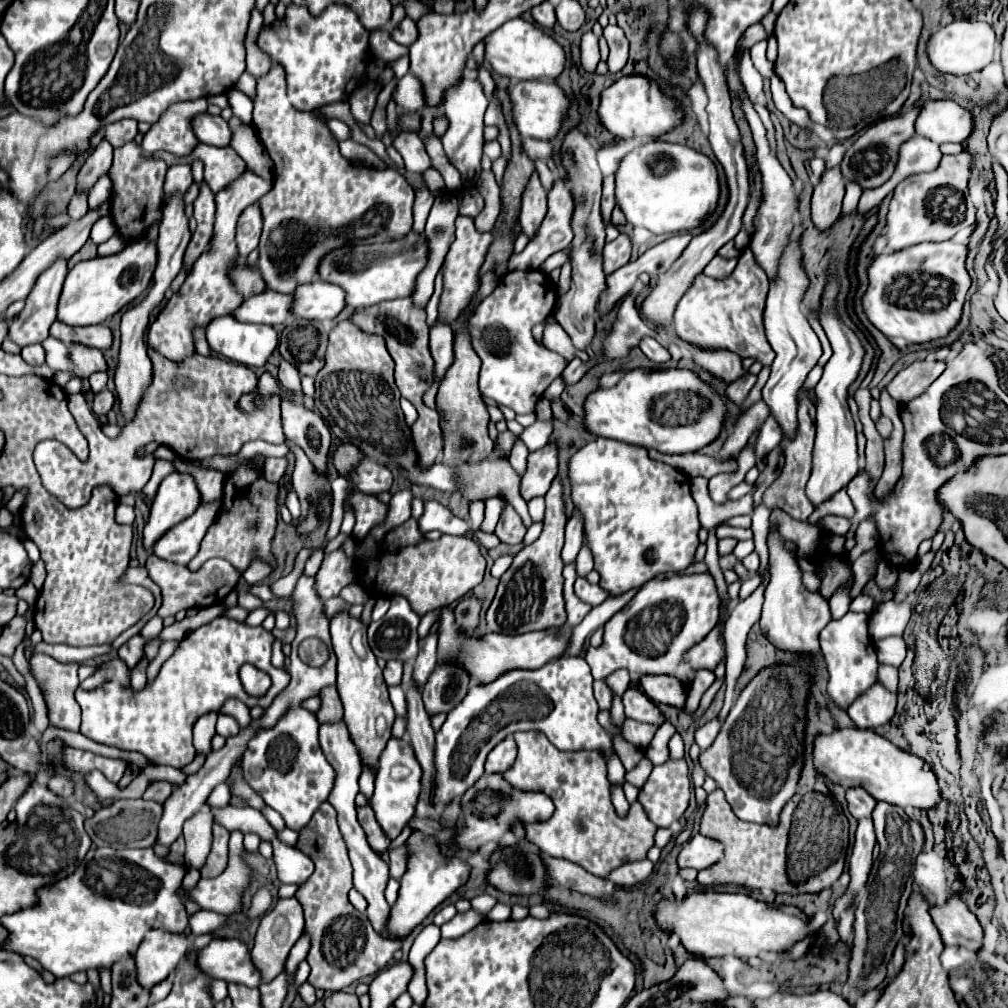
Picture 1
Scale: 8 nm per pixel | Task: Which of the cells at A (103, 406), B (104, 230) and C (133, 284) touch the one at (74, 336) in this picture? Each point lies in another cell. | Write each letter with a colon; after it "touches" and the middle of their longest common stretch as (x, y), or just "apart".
A: apart
B: apart
C: touches (79, 326)

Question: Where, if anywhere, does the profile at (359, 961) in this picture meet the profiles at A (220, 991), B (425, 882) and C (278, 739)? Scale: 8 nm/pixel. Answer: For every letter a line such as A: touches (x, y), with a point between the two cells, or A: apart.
A: apart
B: touches (393, 939)
C: touches (313, 815)

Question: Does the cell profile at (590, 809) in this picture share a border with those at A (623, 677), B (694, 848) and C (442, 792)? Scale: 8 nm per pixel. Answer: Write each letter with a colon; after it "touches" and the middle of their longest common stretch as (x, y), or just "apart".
A: apart
B: apart
C: touches (551, 742)

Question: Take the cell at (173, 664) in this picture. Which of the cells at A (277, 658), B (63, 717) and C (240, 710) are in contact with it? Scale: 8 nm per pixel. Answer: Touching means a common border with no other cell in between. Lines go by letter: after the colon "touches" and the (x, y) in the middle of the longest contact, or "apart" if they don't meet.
A: touches (270, 658)
B: touches (78, 707)
C: touches (235, 698)

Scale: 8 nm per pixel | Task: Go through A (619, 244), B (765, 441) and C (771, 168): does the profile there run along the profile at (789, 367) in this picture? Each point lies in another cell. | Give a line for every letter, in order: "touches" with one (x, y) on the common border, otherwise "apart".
A: apart
B: touches (778, 424)
C: touches (781, 253)

